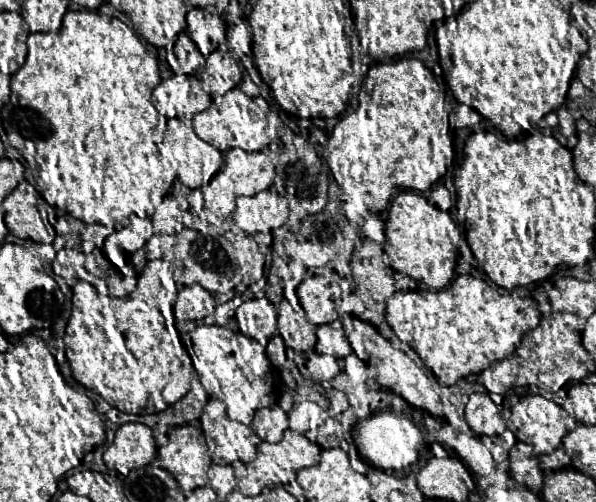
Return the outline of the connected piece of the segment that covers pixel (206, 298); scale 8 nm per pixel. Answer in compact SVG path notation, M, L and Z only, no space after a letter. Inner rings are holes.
M192 284L192 286L184 286L182 292L178 294L174 316L180 322L202 320L204 316L214 312L214 306L216 306L214 298L200 284Z

